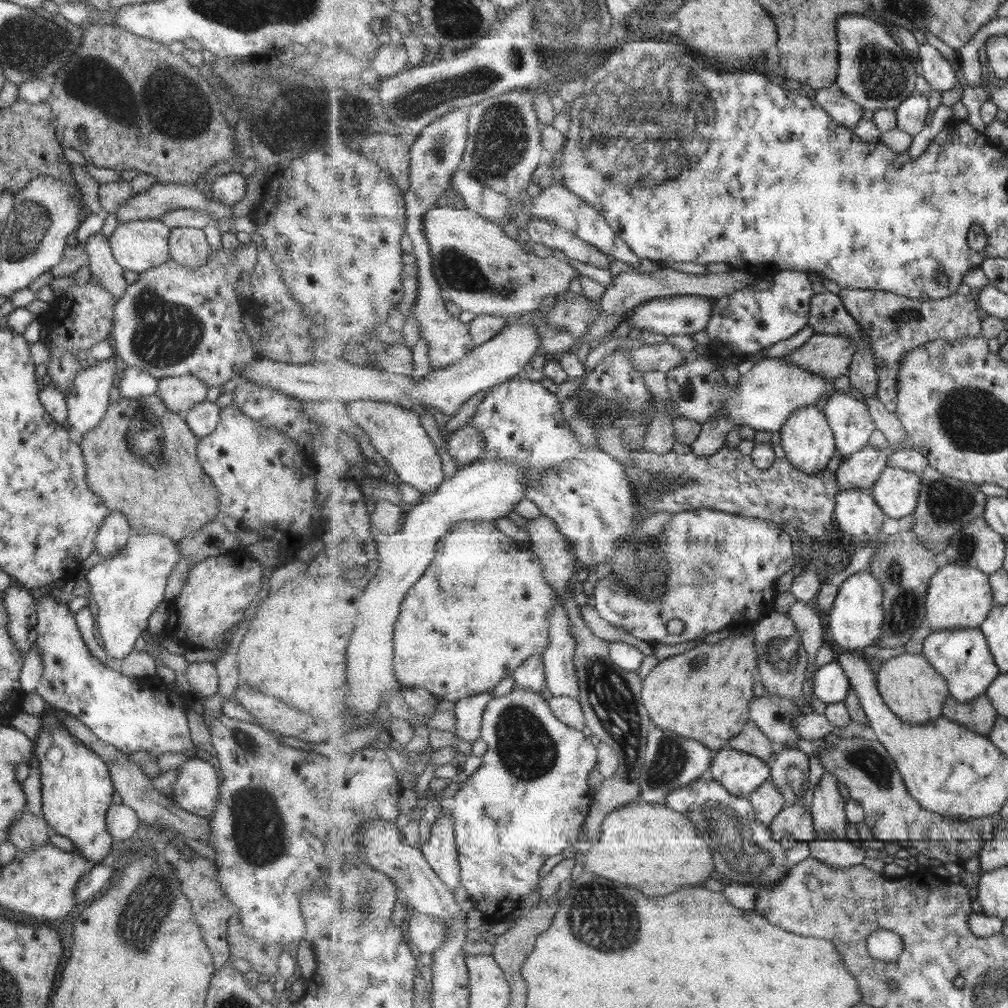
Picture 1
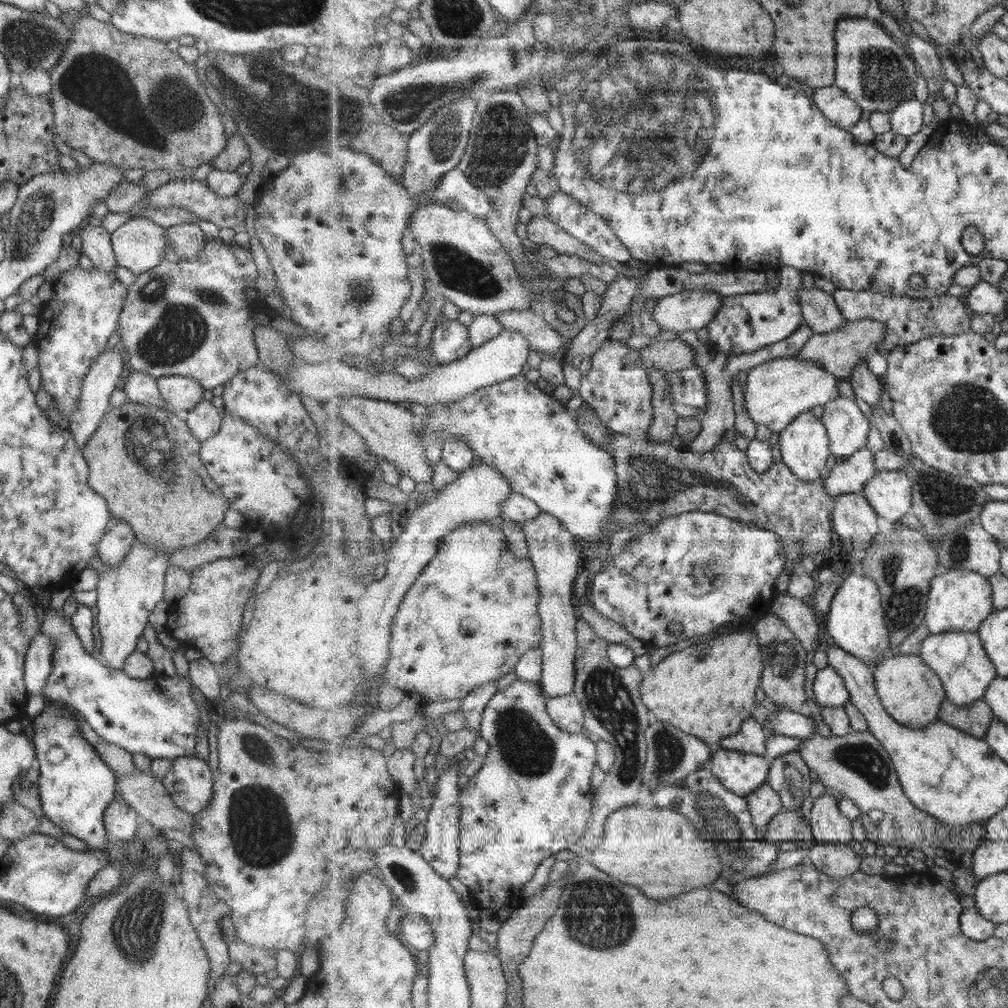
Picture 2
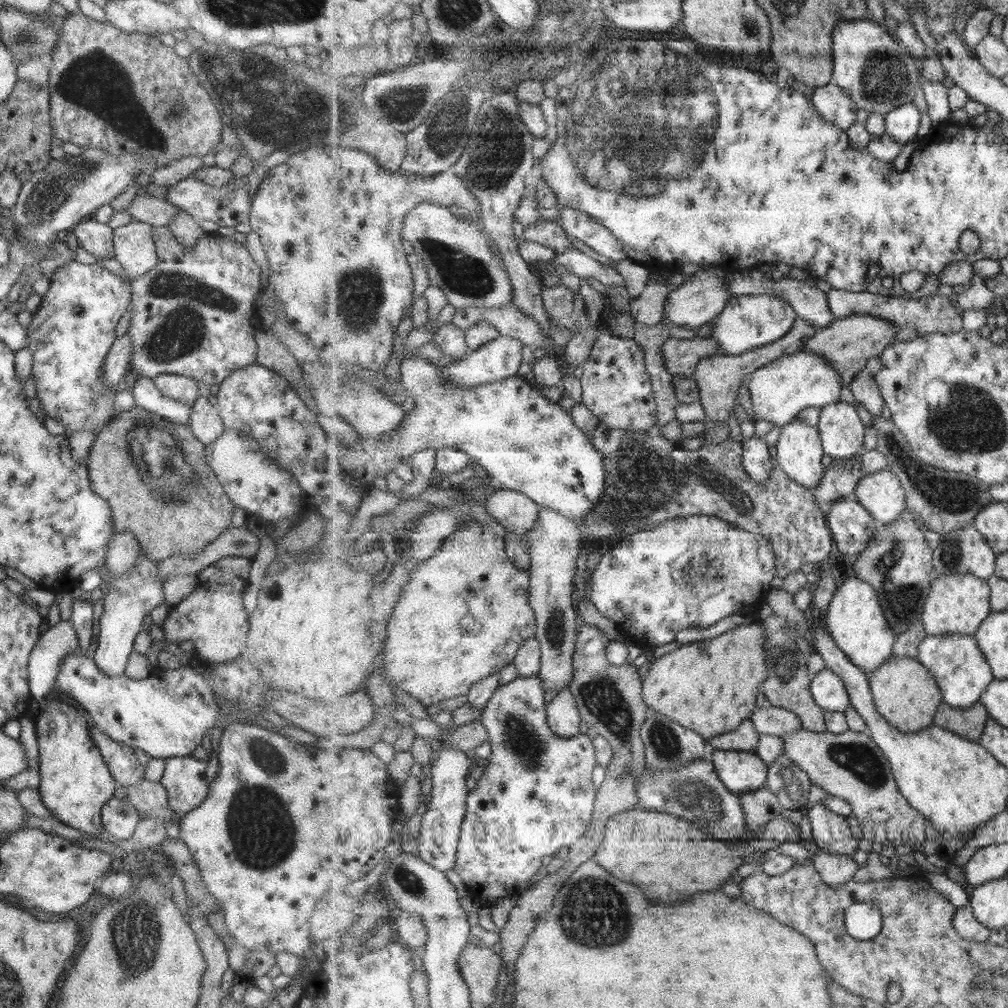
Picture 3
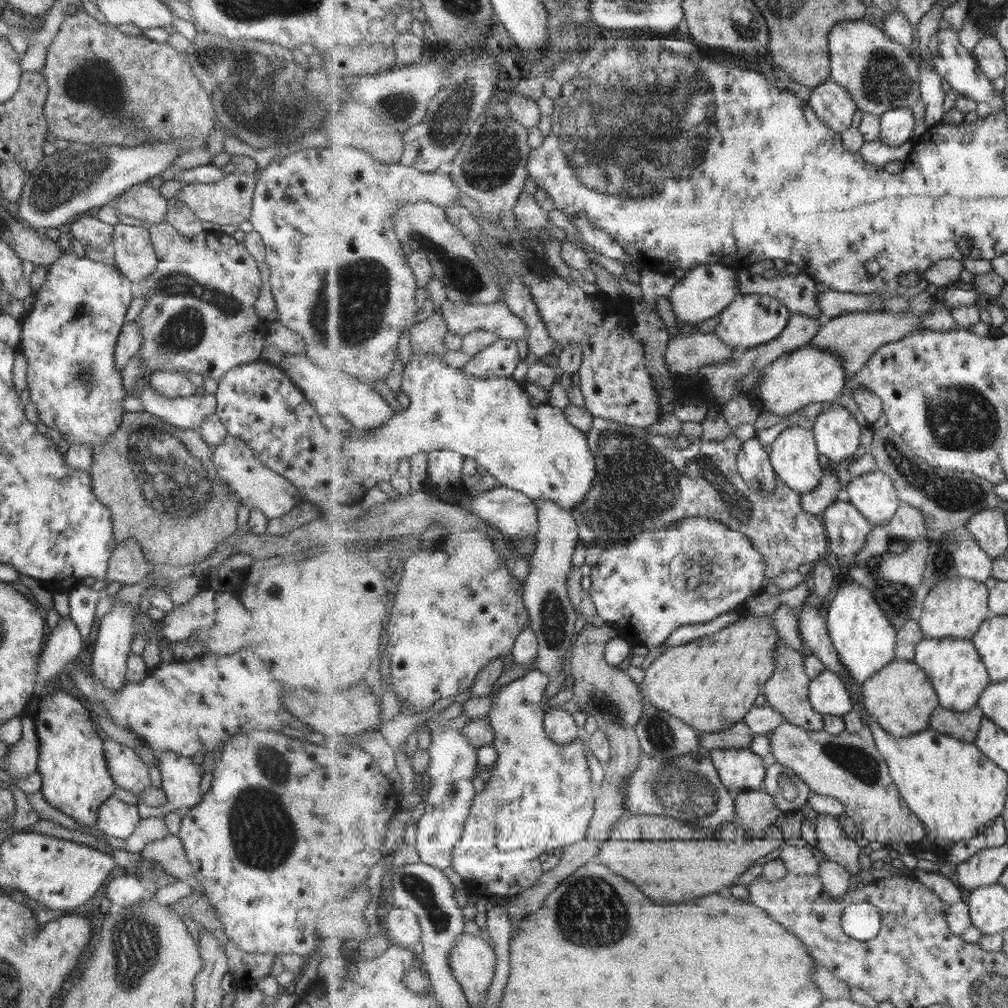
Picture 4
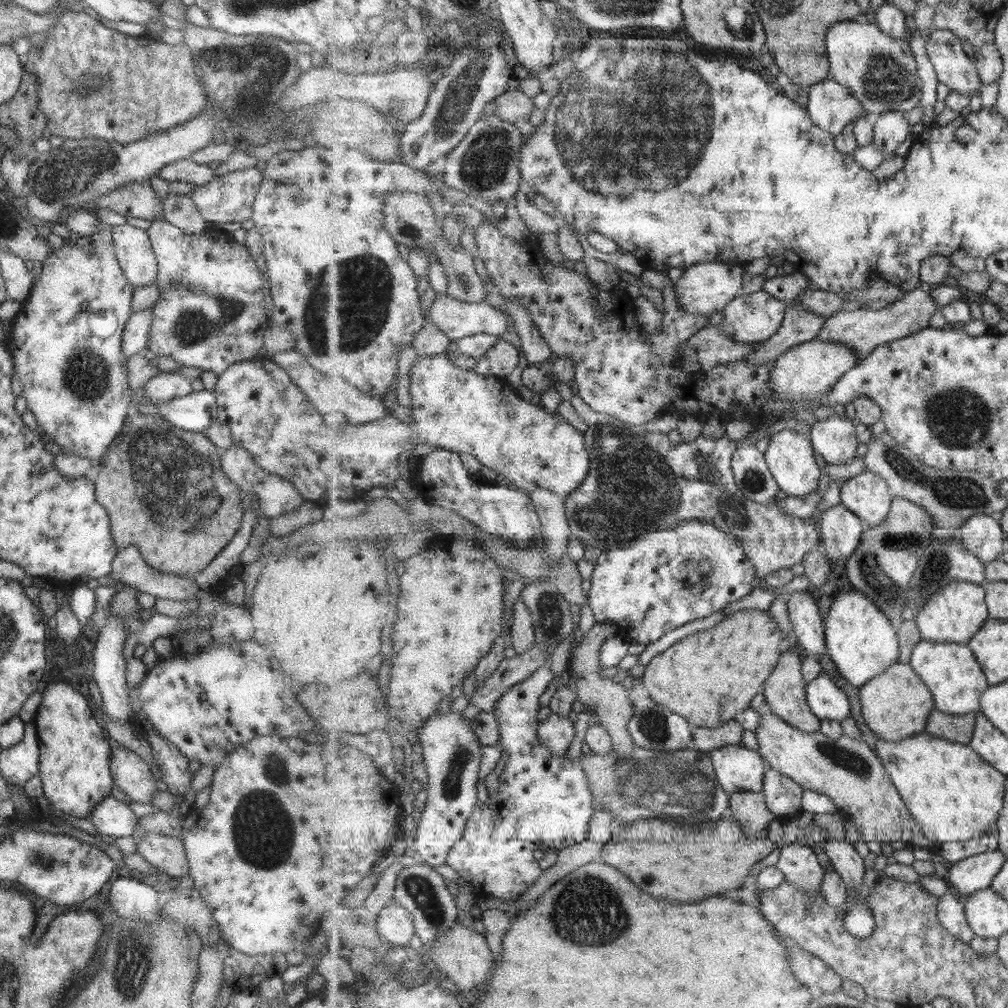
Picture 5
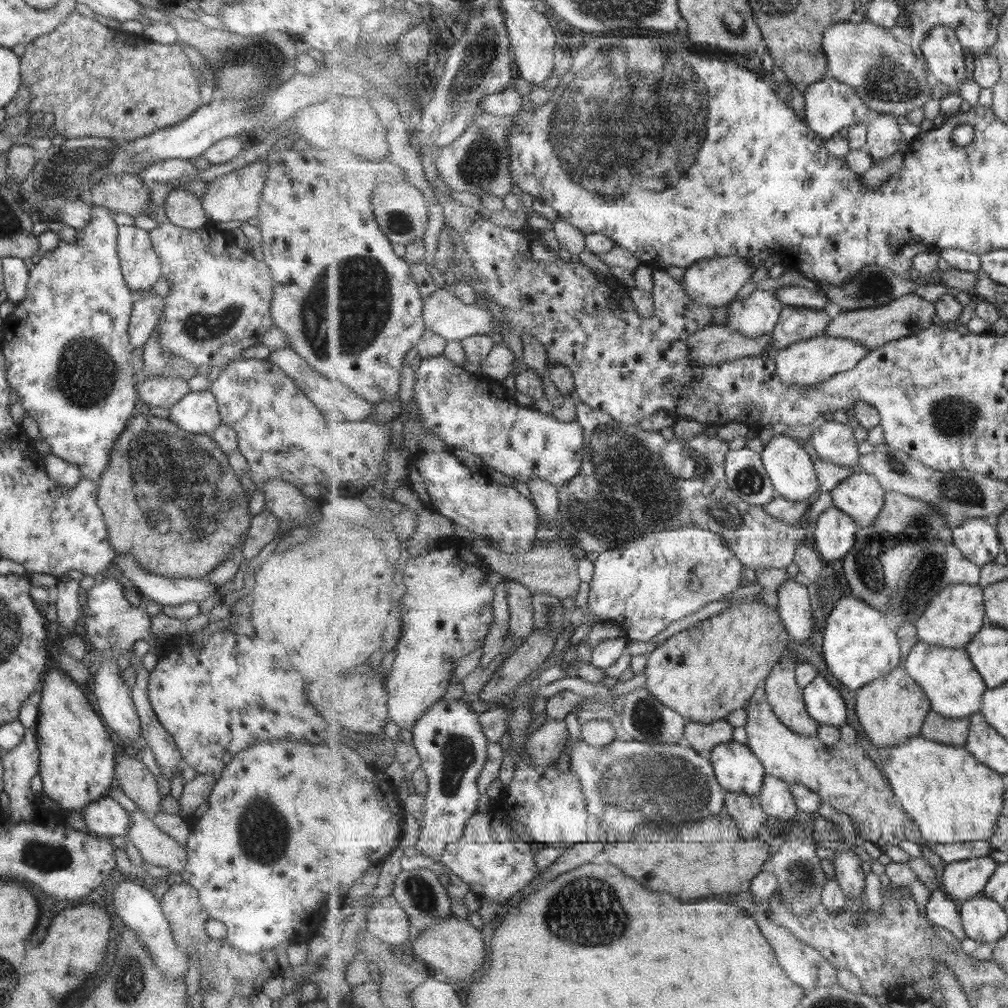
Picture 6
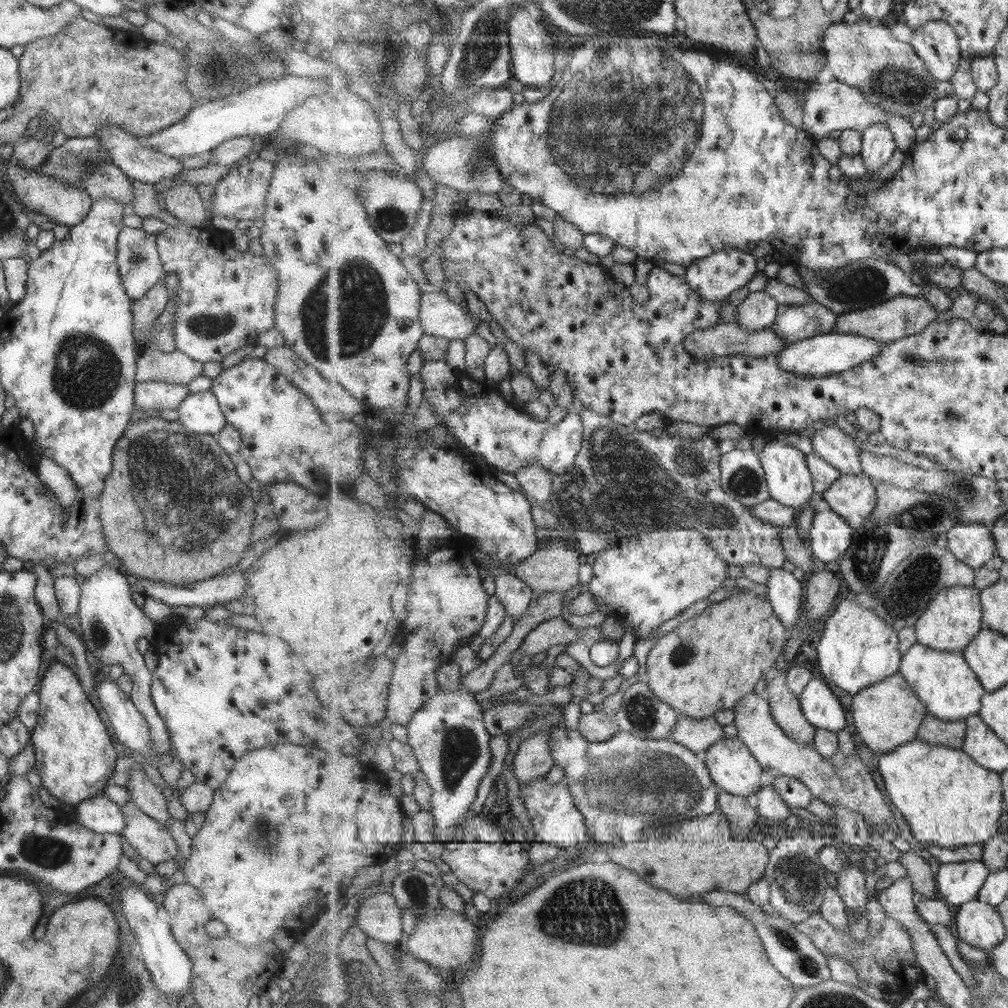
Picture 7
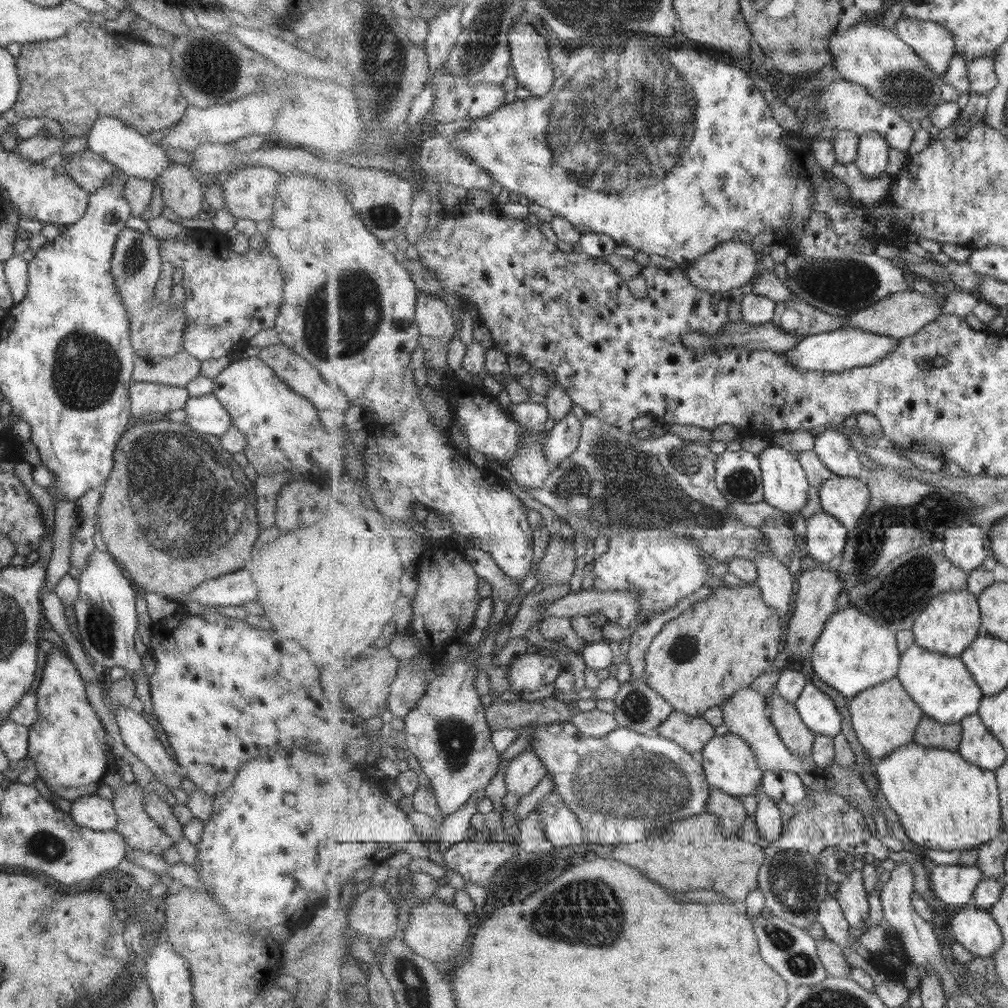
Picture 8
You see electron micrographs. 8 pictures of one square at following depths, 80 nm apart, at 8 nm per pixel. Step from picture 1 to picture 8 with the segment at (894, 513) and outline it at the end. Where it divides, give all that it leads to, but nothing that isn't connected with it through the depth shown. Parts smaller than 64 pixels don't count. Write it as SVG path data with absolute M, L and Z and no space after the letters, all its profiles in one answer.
M835 476L820 488L823 511L839 519L851 532L871 506L871 488L865 478Z

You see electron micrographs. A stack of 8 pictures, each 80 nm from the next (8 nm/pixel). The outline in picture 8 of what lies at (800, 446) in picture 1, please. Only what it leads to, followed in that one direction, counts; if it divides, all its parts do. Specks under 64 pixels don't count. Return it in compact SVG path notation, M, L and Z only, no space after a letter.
M767 446L758 455L763 472L763 485L765 486L765 501L771 503L779 511L786 512L789 517L797 514L807 506L809 502L809 490L811 484L807 479L807 472L799 461L797 451L785 450L781 446Z

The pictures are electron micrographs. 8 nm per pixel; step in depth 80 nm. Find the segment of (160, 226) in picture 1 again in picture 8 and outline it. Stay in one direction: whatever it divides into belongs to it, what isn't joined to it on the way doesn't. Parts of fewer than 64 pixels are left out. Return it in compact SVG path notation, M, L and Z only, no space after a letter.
M125 227L116 234L109 259L109 275L122 302L128 322L132 353L143 360L171 358L182 350L186 316L181 308L170 309L168 300L156 303L154 288L160 274L159 242L149 232L141 234Z

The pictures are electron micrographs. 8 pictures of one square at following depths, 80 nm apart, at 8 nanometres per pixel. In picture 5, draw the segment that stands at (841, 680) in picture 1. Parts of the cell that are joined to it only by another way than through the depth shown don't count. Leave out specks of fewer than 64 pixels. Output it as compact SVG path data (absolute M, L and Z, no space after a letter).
M825 673L808 682L806 695L811 710L823 721L842 723L850 717L851 704L847 694Z

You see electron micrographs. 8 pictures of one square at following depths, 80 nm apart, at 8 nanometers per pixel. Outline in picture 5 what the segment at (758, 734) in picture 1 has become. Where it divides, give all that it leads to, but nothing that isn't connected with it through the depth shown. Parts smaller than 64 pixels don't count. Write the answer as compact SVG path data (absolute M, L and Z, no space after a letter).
M733 720L720 727L693 726L693 746L698 751L710 753L721 746L739 745L743 742L743 730L746 728Z

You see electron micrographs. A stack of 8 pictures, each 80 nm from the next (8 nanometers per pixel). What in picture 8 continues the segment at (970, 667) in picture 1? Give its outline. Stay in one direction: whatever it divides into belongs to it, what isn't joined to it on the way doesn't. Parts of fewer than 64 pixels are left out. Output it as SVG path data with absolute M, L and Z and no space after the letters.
M917 644L902 653L897 677L911 698L923 709L925 716L941 723L960 723L964 718L978 714L985 697L982 688L975 682L974 675L960 656L949 657Z

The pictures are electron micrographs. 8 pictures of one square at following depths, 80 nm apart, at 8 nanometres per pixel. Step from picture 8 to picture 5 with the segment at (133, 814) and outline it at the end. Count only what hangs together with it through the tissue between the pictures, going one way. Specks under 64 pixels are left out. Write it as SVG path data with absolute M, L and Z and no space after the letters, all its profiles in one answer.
M146 832L135 838L136 852L163 876L187 877L188 862L181 840Z

